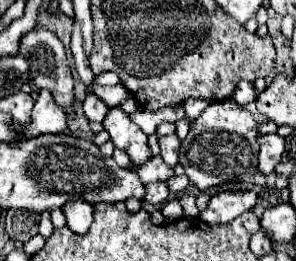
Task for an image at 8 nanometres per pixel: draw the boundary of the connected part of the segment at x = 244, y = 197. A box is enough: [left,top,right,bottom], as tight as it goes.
[199,191,257,225]

